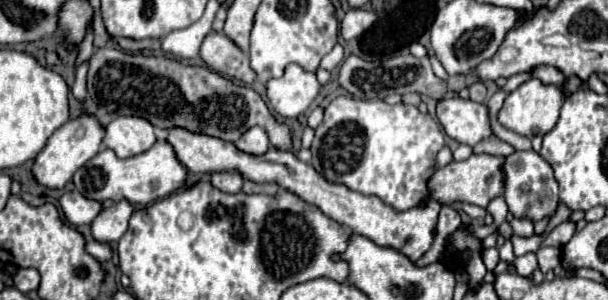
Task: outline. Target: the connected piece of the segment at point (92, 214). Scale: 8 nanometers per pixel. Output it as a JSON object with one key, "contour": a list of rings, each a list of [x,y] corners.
{"contour":[[[77,191],[63,193],[63,197],[59,199],[59,203],[63,207],[65,219],[71,225],[87,225],[87,223],[91,223],[101,213],[101,209],[103,209],[99,201],[87,199],[81,193],[77,193]]]}

